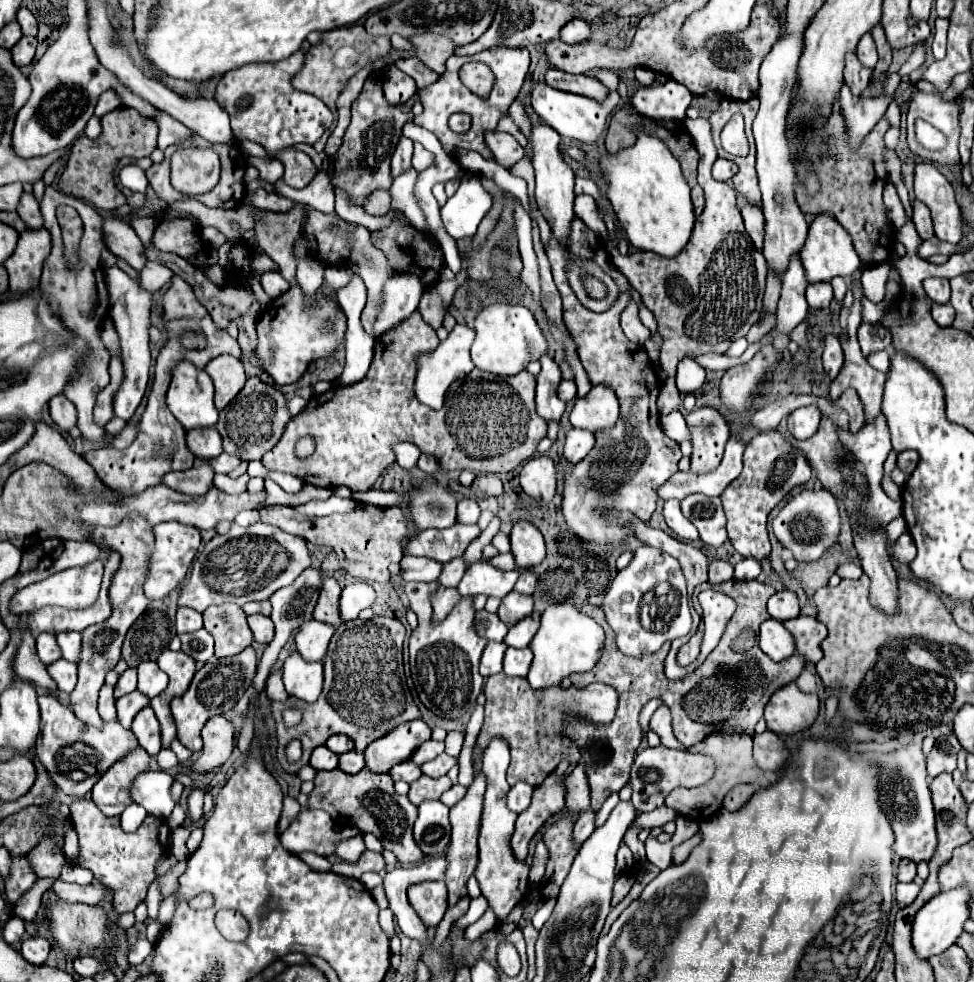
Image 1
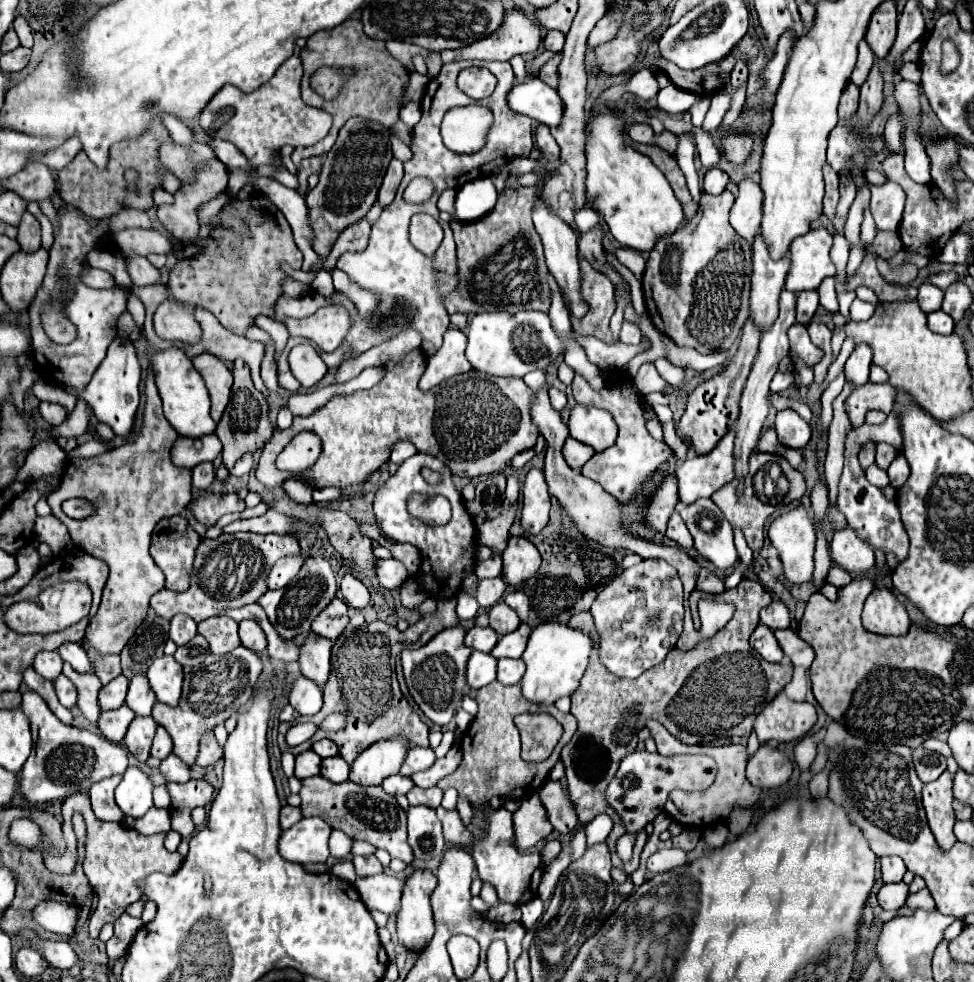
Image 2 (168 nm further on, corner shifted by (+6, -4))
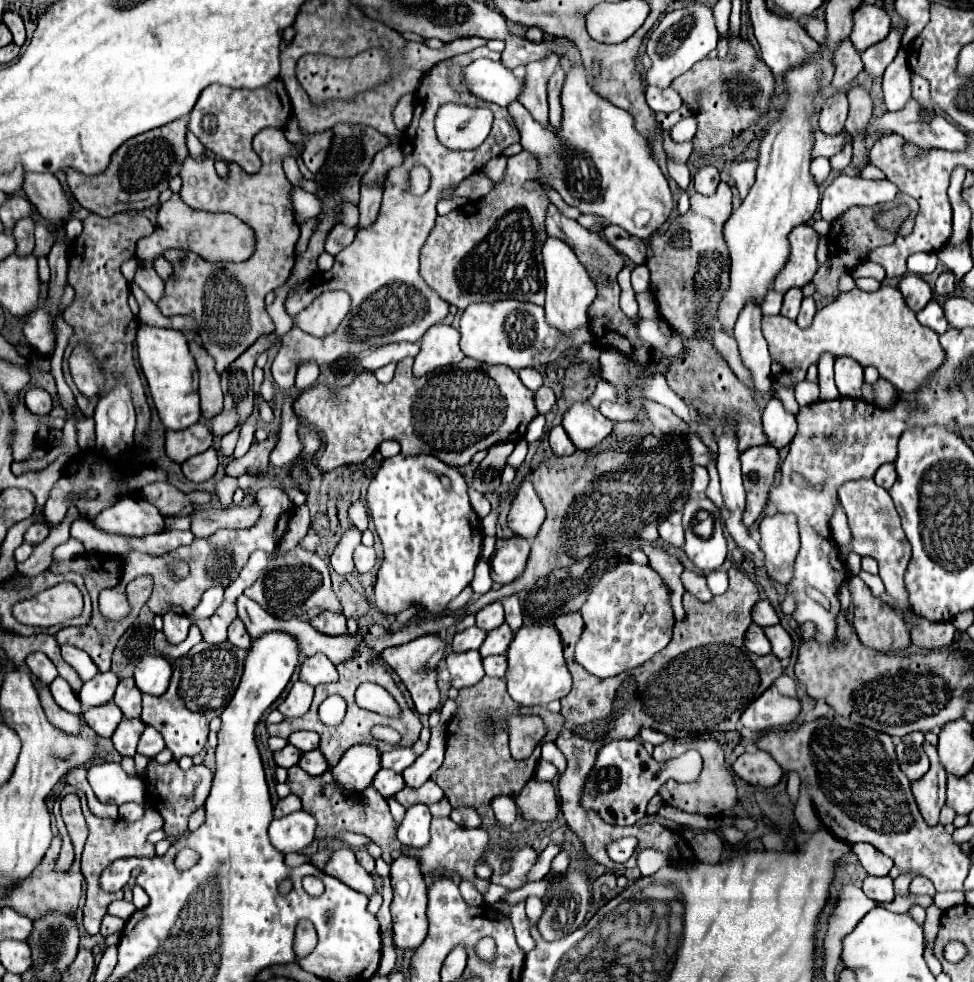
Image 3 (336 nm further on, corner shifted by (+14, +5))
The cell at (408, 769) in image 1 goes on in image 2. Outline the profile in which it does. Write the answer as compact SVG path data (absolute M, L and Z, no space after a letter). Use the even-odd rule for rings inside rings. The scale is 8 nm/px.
M392 775L392 777L386 777L386 779L384 779L382 787L384 787L384 791L386 791L388 795L406 795L406 793L414 787L414 783L412 783L410 777Z

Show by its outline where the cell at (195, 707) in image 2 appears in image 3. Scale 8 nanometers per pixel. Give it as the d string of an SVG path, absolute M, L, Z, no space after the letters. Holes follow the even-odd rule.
M200 642L186 656L174 662L170 688L162 696L142 698L144 708L140 718L164 736L166 748L172 752L174 760L180 760L182 756L196 756L204 748L210 720L222 714L238 688L246 654L246 650L230 642L222 642L220 646Z

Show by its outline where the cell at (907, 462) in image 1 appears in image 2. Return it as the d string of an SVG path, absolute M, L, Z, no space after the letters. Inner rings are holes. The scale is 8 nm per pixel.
M898 455L898 457L890 463L890 467L888 467L890 485L892 485L894 489L900 489L900 487L906 483L908 475L910 475L910 467L908 467L908 463L906 463L904 455Z

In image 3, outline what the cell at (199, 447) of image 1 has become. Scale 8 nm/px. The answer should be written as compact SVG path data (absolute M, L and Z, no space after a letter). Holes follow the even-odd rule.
M198 422L180 432L166 432L166 454L170 460L182 464L188 458L206 452L212 444L212 432L204 422Z

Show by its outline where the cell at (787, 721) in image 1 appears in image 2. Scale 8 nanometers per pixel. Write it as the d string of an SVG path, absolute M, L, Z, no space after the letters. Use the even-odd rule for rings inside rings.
M784 693L776 695L772 703L768 703L754 721L754 731L758 741L796 741L808 735L812 725L816 723L814 705L802 701L790 701Z

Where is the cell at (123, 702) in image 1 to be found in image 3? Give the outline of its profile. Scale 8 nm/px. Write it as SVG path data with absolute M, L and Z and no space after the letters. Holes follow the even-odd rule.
M108 702L108 704L102 704L102 706L96 706L96 708L88 708L84 712L84 720L86 724L98 734L98 736L106 736L110 738L116 730L116 726L120 724L122 720L122 712L120 708L114 704L114 702Z

